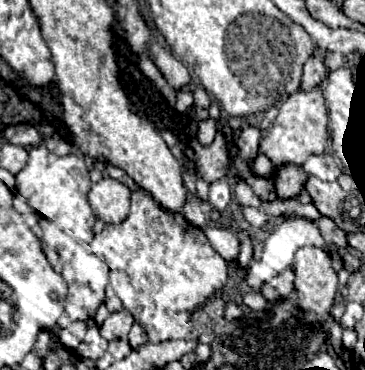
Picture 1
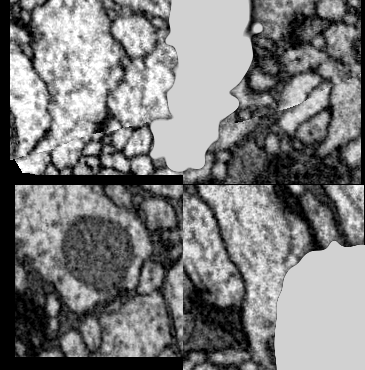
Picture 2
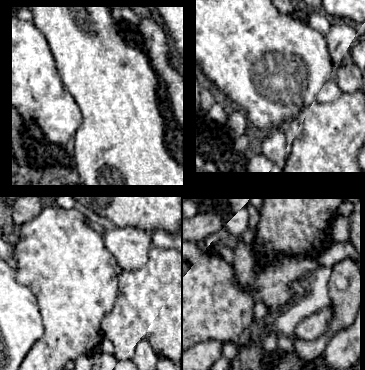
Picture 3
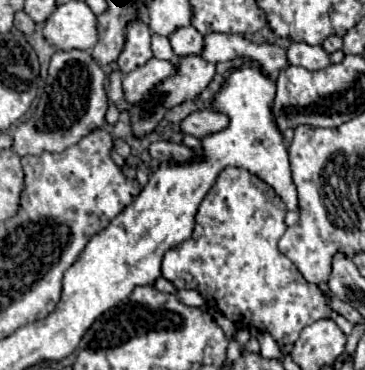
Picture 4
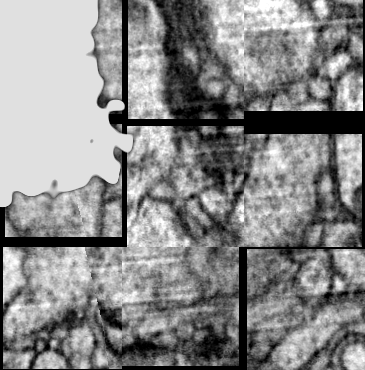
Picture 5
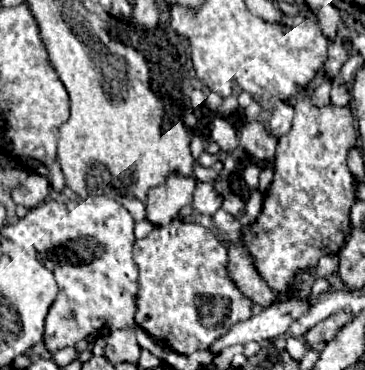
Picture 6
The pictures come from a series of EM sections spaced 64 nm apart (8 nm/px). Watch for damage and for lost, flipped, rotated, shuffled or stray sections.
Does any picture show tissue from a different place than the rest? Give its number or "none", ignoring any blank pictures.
4

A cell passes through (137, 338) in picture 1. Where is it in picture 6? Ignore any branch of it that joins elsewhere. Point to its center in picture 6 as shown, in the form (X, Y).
(147, 362)

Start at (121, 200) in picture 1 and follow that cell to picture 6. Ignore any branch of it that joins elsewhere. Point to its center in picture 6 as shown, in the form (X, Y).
(165, 203)

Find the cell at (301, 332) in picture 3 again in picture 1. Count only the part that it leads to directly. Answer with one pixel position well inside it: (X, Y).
(281, 287)

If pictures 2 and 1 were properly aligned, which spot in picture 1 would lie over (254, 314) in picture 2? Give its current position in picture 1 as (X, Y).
(65, 96)

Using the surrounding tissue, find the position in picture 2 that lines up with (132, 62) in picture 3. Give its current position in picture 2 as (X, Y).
(298, 231)

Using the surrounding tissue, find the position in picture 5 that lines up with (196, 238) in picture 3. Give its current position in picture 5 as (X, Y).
(192, 191)

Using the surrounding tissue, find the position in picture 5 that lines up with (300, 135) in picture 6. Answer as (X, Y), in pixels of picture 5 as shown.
(275, 145)

